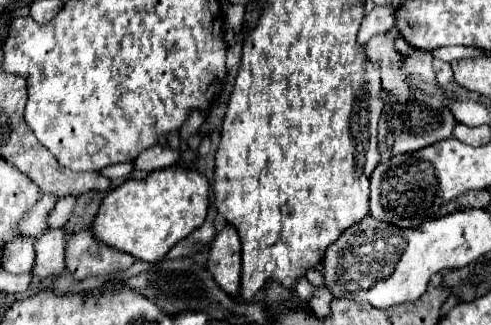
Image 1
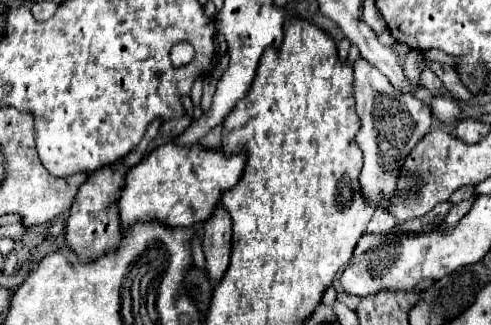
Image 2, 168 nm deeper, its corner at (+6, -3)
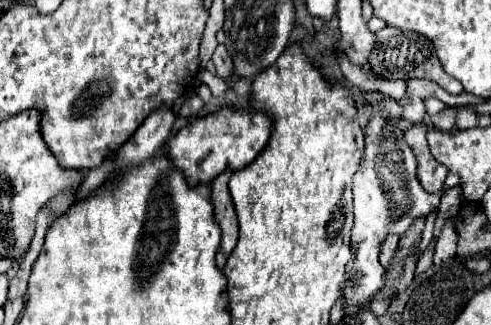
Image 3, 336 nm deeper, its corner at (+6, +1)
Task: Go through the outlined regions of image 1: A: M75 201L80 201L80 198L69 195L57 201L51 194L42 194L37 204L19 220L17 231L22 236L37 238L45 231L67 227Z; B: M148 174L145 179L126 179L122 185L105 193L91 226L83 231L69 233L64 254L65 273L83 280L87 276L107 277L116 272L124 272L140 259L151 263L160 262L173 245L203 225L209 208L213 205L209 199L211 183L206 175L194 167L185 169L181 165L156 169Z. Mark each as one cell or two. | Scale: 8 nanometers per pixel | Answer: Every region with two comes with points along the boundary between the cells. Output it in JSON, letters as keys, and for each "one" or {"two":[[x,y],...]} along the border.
{"A":{"two":[[57,201],[46,218],[45,224],[48,229]]},"B":{"two":[[91,225],[91,230],[101,241],[108,246],[128,252],[135,260]]}}

